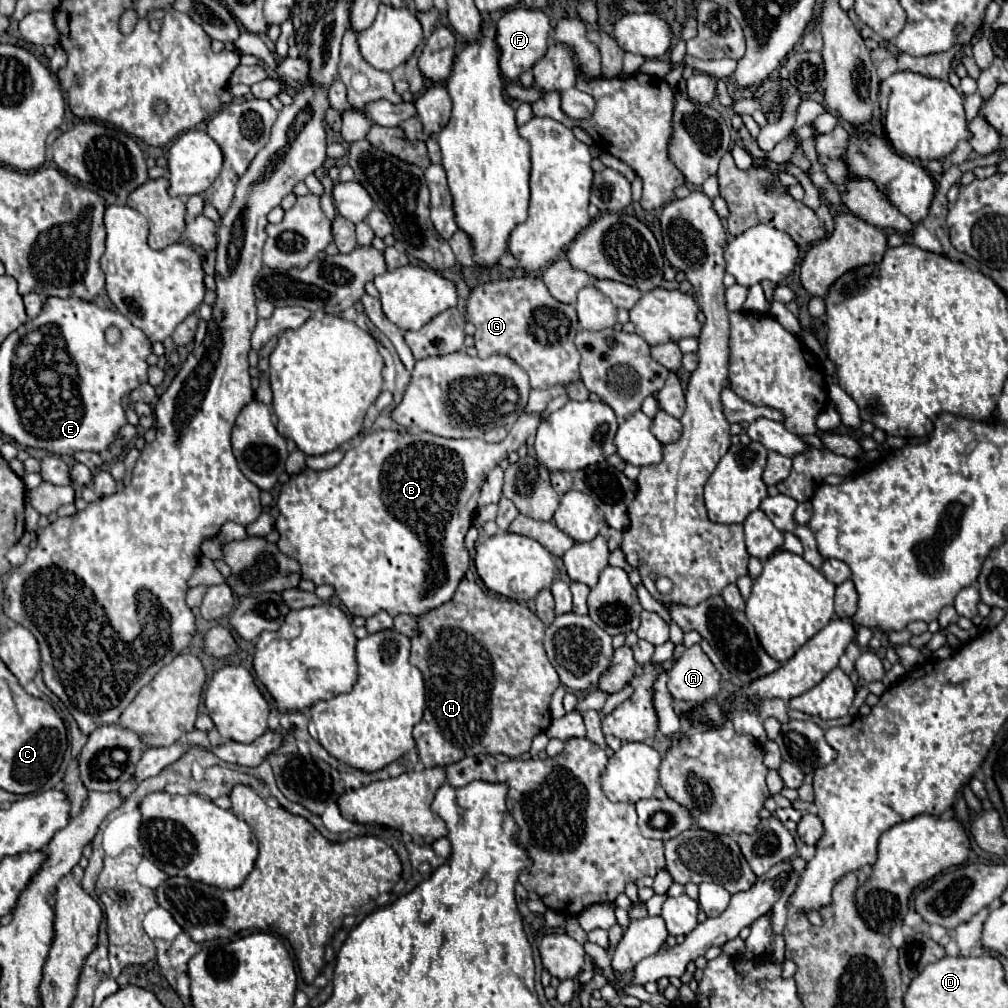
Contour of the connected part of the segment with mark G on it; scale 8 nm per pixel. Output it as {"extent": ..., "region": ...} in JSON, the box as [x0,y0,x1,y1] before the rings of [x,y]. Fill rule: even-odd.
{"extent":[468,277,588,401],"region":[[[520,277],[508,281],[492,281],[472,289],[468,297],[468,321],[476,327],[474,341],[478,357],[496,353],[508,355],[524,367],[534,389],[548,389],[558,383],[574,383],[568,387],[568,397],[586,401],[588,389],[580,383],[578,363],[580,353],[574,345],[578,331],[576,309],[566,303],[556,303],[540,277]]]}

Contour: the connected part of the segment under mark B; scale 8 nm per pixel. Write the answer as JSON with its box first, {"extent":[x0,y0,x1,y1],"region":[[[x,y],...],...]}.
{"extent":[276,413,542,619],"region":[[[522,413],[518,417],[518,421],[512,425],[512,429],[508,431],[506,439],[500,443],[486,443],[484,439],[446,439],[446,437],[438,437],[432,433],[398,433],[398,431],[372,431],[368,433],[362,443],[350,451],[346,451],[344,459],[326,471],[314,471],[314,469],[304,469],[300,475],[292,475],[288,483],[282,485],[280,497],[278,497],[278,519],[276,519],[276,531],[280,533],[280,541],[278,547],[280,551],[284,551],[286,555],[296,557],[296,561],[302,565],[302,575],[304,579],[314,581],[316,585],[322,583],[330,583],[336,589],[336,597],[348,607],[348,611],[352,615],[362,615],[364,619],[376,615],[378,611],[386,611],[388,615],[398,615],[398,613],[408,613],[412,617],[422,615],[428,609],[436,609],[440,605],[444,605],[446,601],[452,599],[458,583],[464,579],[464,573],[468,571],[468,551],[464,547],[464,535],[472,525],[472,515],[474,515],[474,499],[480,493],[480,487],[488,475],[488,471],[492,471],[492,467],[496,467],[502,459],[508,457],[508,453],[518,451],[526,439],[538,429],[538,425],[542,423],[542,413]]]}

